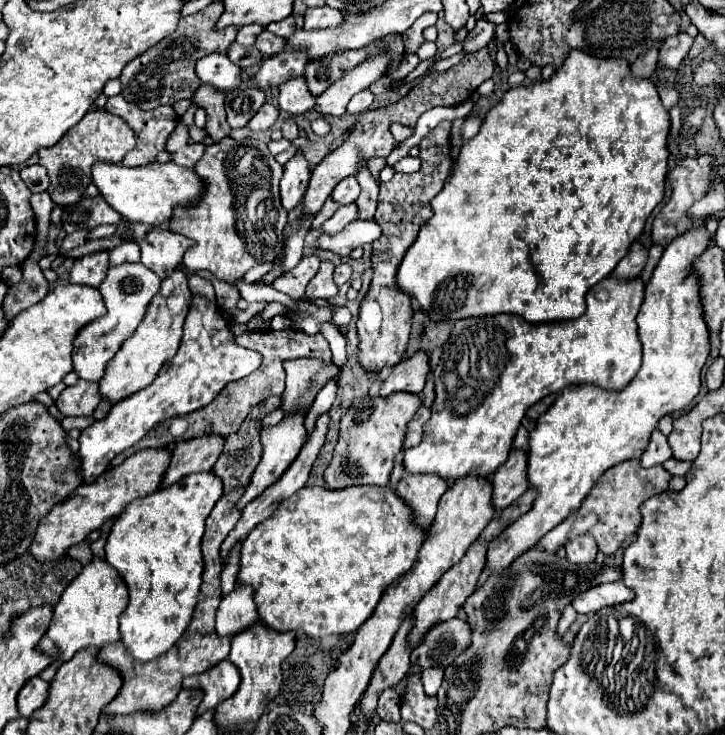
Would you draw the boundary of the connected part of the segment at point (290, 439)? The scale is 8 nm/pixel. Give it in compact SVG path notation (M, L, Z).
M285 417L279 425L275 427L265 427L261 431L261 443L263 443L263 457L251 477L251 483L247 485L243 497L237 503L237 509L243 509L247 503L251 503L253 499L257 499L267 487L271 487L275 481L279 481L279 477L289 469L289 465L295 461L295 457L299 455L301 447L305 441L305 427L303 427L303 417Z

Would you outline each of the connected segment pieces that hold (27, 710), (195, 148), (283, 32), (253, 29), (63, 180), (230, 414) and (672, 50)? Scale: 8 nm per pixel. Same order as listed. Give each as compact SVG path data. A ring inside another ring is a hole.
M33 677L29 679L23 689L17 695L17 705L19 705L19 713L23 717L31 717L35 709L39 709L45 699L47 699L47 691L49 691L49 683L43 681L41 677Z
M179 119L175 130L171 133L169 141L167 141L167 151L173 153L173 163L193 169L195 161L199 161L199 157L203 157L207 145L188 143L189 139L188 127Z
M289 15L289 17L283 19L283 21L271 23L267 29L269 29L271 33L279 35L279 37L291 37L291 33L295 33L295 17Z
M247 25L247 27L241 27L239 29L239 33L237 33L237 43L239 45L253 45L255 43L255 39L257 39L257 35L263 31L263 27L261 25Z
M91 109L73 129L65 133L65 137L57 145L39 149L39 165L49 171L51 179L47 193L59 207L79 203L87 185L91 183L91 165L95 161L121 163L123 157L135 147L135 143L135 131L127 125L127 121L107 113L105 109Z
M285 329L285 331L265 331L265 333L243 333L239 337L235 337L235 341L243 347L249 347L249 349L255 349L263 355L263 365L239 379L239 381L233 381L231 385L227 385L223 389L223 393L219 393L219 397L215 397L215 401L211 401L211 405L205 405L203 409L197 409L195 413L189 413L185 415L185 421L189 423L187 431L183 433L183 437L173 437L169 433L169 427L165 427L165 423L157 425L155 429L151 429L151 433L147 433L147 437L143 437L137 445L133 445L131 449L119 453L111 465L119 465L121 461L125 461L127 457L143 451L143 449L161 449L161 447L173 447L177 441L189 441L189 439L195 439L195 437L203 437L203 435L219 435L219 437L227 437L231 433L235 433L241 423L245 421L247 413L259 405L261 401L267 401L267 397L277 397L285 391L285 373L283 373L283 361L289 361L289 359L297 359L297 357L315 357L319 361L327 361L331 363L331 349L327 345L327 339L323 337L323 333L317 333L317 335L307 335L305 331L297 331L297 329Z
M679 33L679 35L669 37L659 49L657 67L679 71L679 67L683 65L683 59L687 57L687 53L691 49L691 43L693 43L693 37L689 37L687 33Z

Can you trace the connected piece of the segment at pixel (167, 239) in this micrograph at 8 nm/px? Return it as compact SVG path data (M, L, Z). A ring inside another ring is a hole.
M153 227L141 241L141 263L161 279L181 265L183 253L193 245L189 237L177 235L165 227Z

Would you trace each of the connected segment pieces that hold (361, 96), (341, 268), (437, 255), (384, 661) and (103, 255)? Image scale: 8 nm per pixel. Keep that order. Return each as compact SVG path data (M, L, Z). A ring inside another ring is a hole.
M369 91L357 93L357 95L349 101L349 105L347 105L347 113L349 113L349 115L359 115L359 113L367 111L367 109L371 107L371 103L373 103L373 93L369 93Z
M339 263L339 265L335 267L333 277L335 277L335 283L341 287L343 283L347 283L347 281L351 279L351 265L347 265L347 263Z
M571 51L567 61L549 81L539 81L529 87L513 87L503 99L489 109L483 119L481 131L463 143L461 153L451 169L443 189L431 199L433 217L421 227L417 239L407 249L399 269L397 287L409 293L419 303L423 313L433 321L459 321L463 317L499 315L513 313L521 315L529 323L549 323L561 319L577 319L585 313L585 293L607 277L617 263L627 255L629 245L643 233L645 221L651 211L663 201L665 175L667 175L667 135L669 135L669 113L663 109L651 79L631 77L629 65L617 59L595 59L581 51Z
M409 615L403 625L399 627L399 631L395 633L395 639L391 643L391 647L387 649L387 653L381 657L373 677L371 677L371 683L365 691L365 695L361 697L359 701L359 709L365 717L371 717L377 709L377 699L379 695L389 689L389 687L395 687L409 671L411 663L409 663L409 655L411 655L411 649L407 645L407 633L411 631L411 625L413 623L413 615Z
M101 251L101 253L93 253L93 255L85 255L77 259L69 273L69 283L99 287L99 283L105 279L105 273L109 269L107 257L109 253Z

